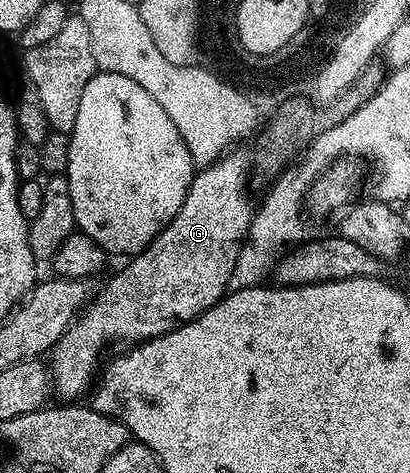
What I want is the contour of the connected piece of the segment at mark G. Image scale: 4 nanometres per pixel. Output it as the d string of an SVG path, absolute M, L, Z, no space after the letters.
M234 149L229 153L222 156L210 167L201 168L195 174L192 185L188 189L188 197L184 201L184 205L180 205L180 213L176 213L176 217L172 217L172 221L168 221L168 225L155 237L155 239L150 242L145 249L138 252L137 255L133 256L129 260L130 263L127 265L123 271L118 271L106 284L102 287L102 292L95 294L91 298L90 302L87 303L86 307L83 309L82 314L70 324L65 333L60 337L57 344L54 346L54 350L49 352L48 355L48 370L52 380L52 391L55 396L59 395L59 400L62 401L74 401L77 395L82 395L91 390L92 384L96 379L96 372L99 370L98 367L98 354L105 349L106 343L110 343L113 339L119 339L120 342L126 343L125 345L137 345L147 339L155 339L160 337L164 333L169 331L175 331L177 327L184 326L188 321L192 321L197 317L197 315L203 315L206 310L212 305L216 305L222 296L227 294L226 286L228 285L228 279L232 274L232 267L236 263L241 247L247 240L247 235L249 233L250 222L252 222L255 214L255 204L250 204L250 195L246 192L246 178L250 175L250 167L252 171L252 159L249 159L244 152L238 151L242 149Z

